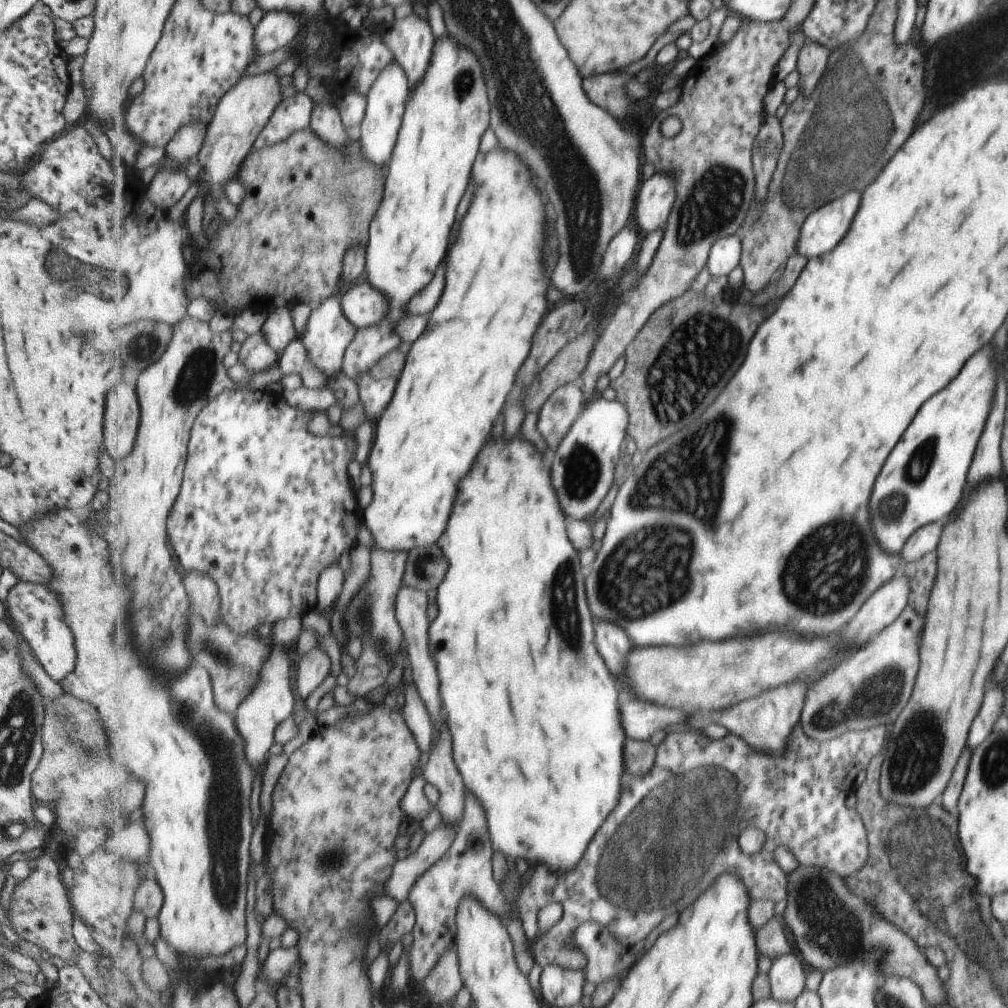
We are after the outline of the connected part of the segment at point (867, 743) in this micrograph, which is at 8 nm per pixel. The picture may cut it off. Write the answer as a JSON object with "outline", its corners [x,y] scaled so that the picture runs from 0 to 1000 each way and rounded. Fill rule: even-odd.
{"outline":[[[791,717],[775,750],[771,752],[747,744],[729,728],[721,728],[713,734],[717,740],[711,740],[711,734],[701,732],[693,722],[664,726],[660,736],[652,741],[652,756],[646,767],[639,771],[620,768],[616,800],[604,808],[604,815],[600,815],[596,827],[588,831],[588,839],[584,839],[584,847],[580,847],[580,855],[576,855],[568,867],[557,869],[549,867],[545,859],[535,859],[529,863],[527,875],[522,875],[517,883],[513,901],[523,932],[529,935],[532,954],[538,961],[554,957],[579,962],[583,958],[580,946],[574,940],[566,940],[560,936],[580,915],[602,919],[616,937],[624,938],[630,948],[636,948],[630,938],[638,937],[638,933],[644,931],[644,927],[648,927],[660,911],[668,911],[668,907],[682,903],[715,865],[733,869],[746,893],[775,895],[782,888],[782,869],[769,851],[771,839],[781,841],[791,851],[792,858],[818,861],[836,872],[842,867],[849,867],[861,852],[860,822],[848,804],[838,802],[838,790],[844,780],[848,780],[850,768],[858,765],[862,754],[875,746],[876,734],[878,722],[868,720],[856,725],[841,725],[822,732],[822,735],[812,736],[802,732]],[[743,819],[755,823],[760,830],[756,842],[749,847],[739,847],[739,843],[735,843],[735,827],[739,827]],[[547,895],[558,897],[560,904],[558,910],[537,927],[535,905]]]}

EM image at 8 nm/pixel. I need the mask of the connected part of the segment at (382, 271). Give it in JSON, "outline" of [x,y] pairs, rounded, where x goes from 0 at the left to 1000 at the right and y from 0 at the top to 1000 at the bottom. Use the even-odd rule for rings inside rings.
{"outline":[[[447,35],[433,40],[433,54],[430,57],[429,67],[426,68],[422,81],[414,87],[409,87],[404,111],[400,117],[400,125],[396,131],[396,139],[392,143],[388,163],[385,165],[385,176],[381,188],[381,199],[373,216],[367,224],[367,234],[364,243],[364,260],[362,266],[363,278],[366,282],[380,290],[386,298],[386,310],[378,315],[376,321],[356,325],[354,332],[341,354],[340,371],[356,379],[358,371],[369,371],[380,355],[385,354],[398,341],[398,335],[391,326],[393,319],[404,315],[402,304],[408,296],[412,296],[432,276],[434,266],[438,264],[449,222],[453,218],[453,206],[465,187],[467,167],[471,157],[477,151],[477,139],[481,129],[486,127],[488,118],[488,103],[484,95],[484,82],[481,81],[479,65],[475,56],[463,46],[453,44]]]}

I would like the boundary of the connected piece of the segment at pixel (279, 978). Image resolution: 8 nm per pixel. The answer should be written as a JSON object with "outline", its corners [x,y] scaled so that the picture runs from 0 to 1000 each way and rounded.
{"outline":[[[296,936],[287,940],[279,938],[275,942],[268,942],[261,954],[261,962],[257,962],[256,973],[264,975],[264,981],[273,980],[281,975],[287,960],[295,952],[299,952],[299,940]]]}

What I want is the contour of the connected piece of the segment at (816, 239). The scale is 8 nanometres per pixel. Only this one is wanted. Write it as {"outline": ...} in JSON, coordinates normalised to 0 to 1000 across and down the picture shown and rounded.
{"outline":[[[839,189],[834,196],[828,196],[822,203],[803,212],[795,233],[791,236],[790,251],[799,258],[811,256],[822,250],[838,232],[852,200],[852,189]]]}

